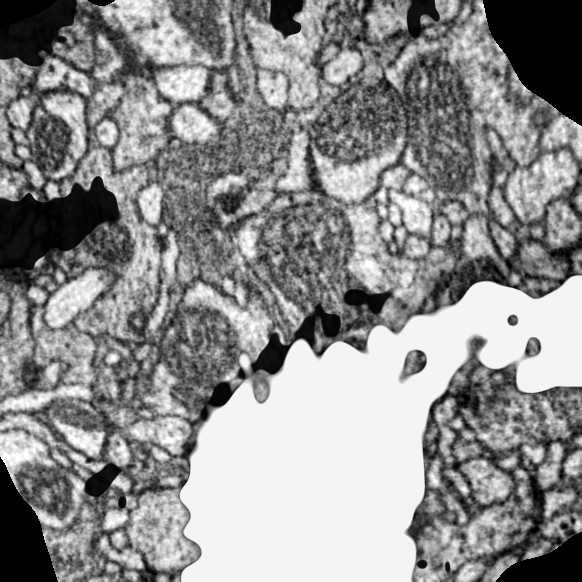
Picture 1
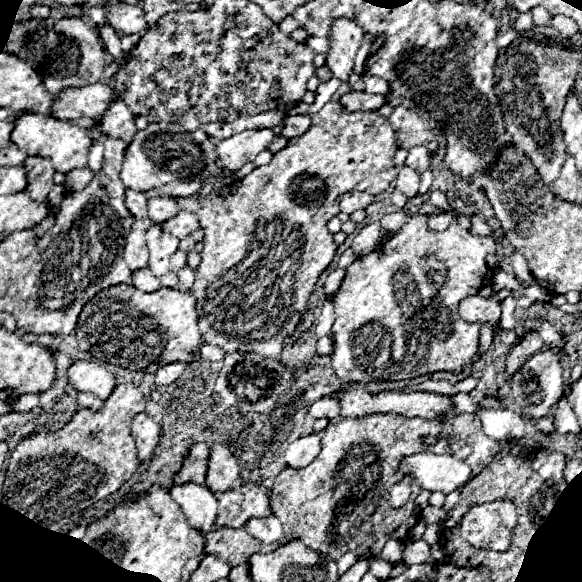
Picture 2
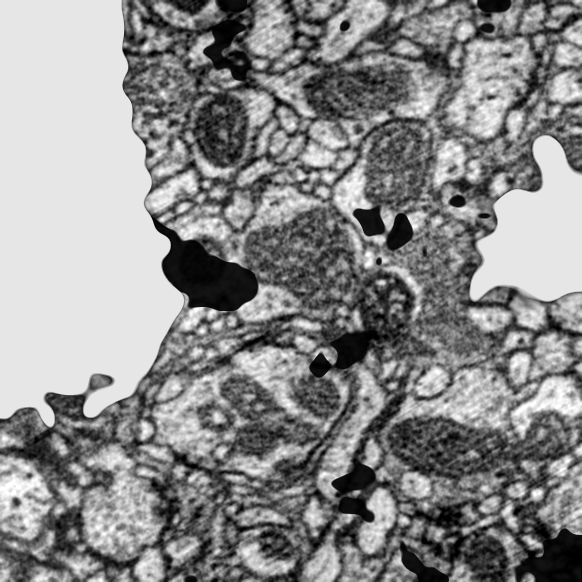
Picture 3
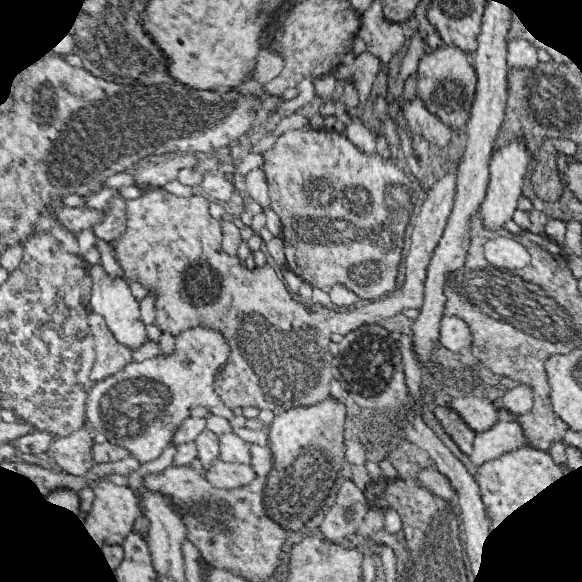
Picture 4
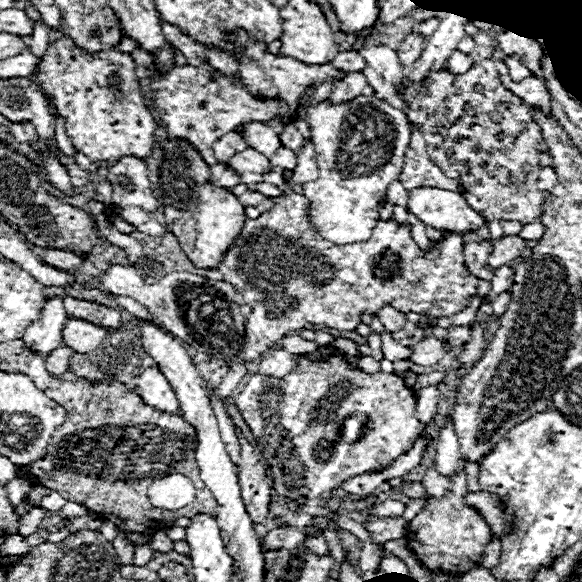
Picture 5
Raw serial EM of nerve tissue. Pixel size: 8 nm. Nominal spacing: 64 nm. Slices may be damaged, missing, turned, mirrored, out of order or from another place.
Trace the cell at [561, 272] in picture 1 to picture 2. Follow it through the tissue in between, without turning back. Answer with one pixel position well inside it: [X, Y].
[118, 123]

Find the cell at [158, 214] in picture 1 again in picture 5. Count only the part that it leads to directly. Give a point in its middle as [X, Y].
[152, 385]

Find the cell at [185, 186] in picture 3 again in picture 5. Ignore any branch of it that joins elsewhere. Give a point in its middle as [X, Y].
[442, 209]

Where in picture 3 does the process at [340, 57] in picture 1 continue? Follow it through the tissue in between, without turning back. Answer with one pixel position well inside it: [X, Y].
[450, 158]

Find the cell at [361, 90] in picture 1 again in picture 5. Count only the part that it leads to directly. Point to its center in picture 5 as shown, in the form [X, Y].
[206, 218]

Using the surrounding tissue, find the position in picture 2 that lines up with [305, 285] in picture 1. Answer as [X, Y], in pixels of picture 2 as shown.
[277, 280]

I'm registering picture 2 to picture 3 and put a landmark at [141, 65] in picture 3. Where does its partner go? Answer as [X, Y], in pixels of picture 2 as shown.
[150, 54]

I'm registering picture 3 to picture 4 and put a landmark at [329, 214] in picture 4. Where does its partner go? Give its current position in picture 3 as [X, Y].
[245, 418]

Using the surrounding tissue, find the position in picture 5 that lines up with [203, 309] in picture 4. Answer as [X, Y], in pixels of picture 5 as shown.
[372, 246]

